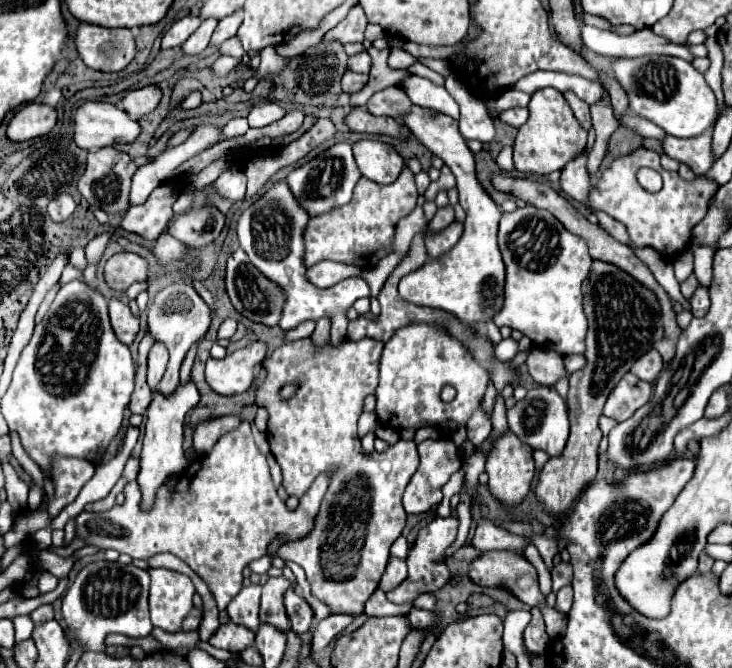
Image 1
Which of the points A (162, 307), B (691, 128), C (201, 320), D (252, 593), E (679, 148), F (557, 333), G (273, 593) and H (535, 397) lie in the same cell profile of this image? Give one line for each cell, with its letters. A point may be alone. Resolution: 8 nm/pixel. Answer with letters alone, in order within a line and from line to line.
A C
B
D
E
F
G
H

